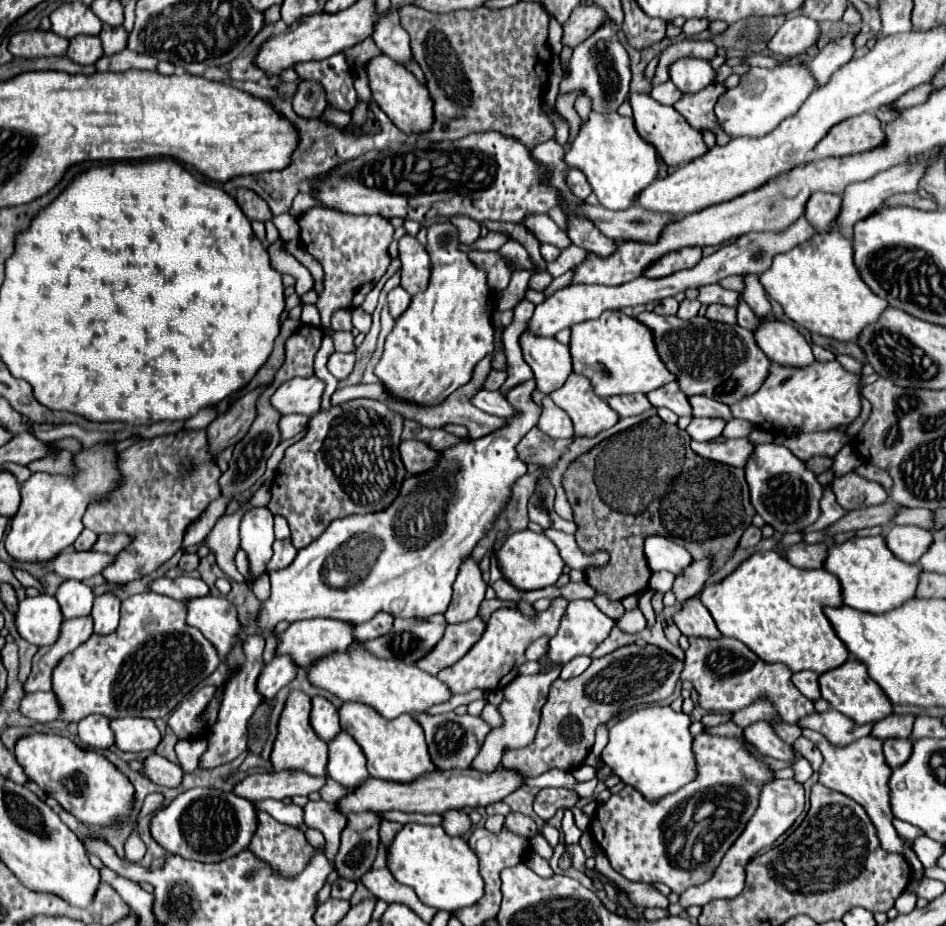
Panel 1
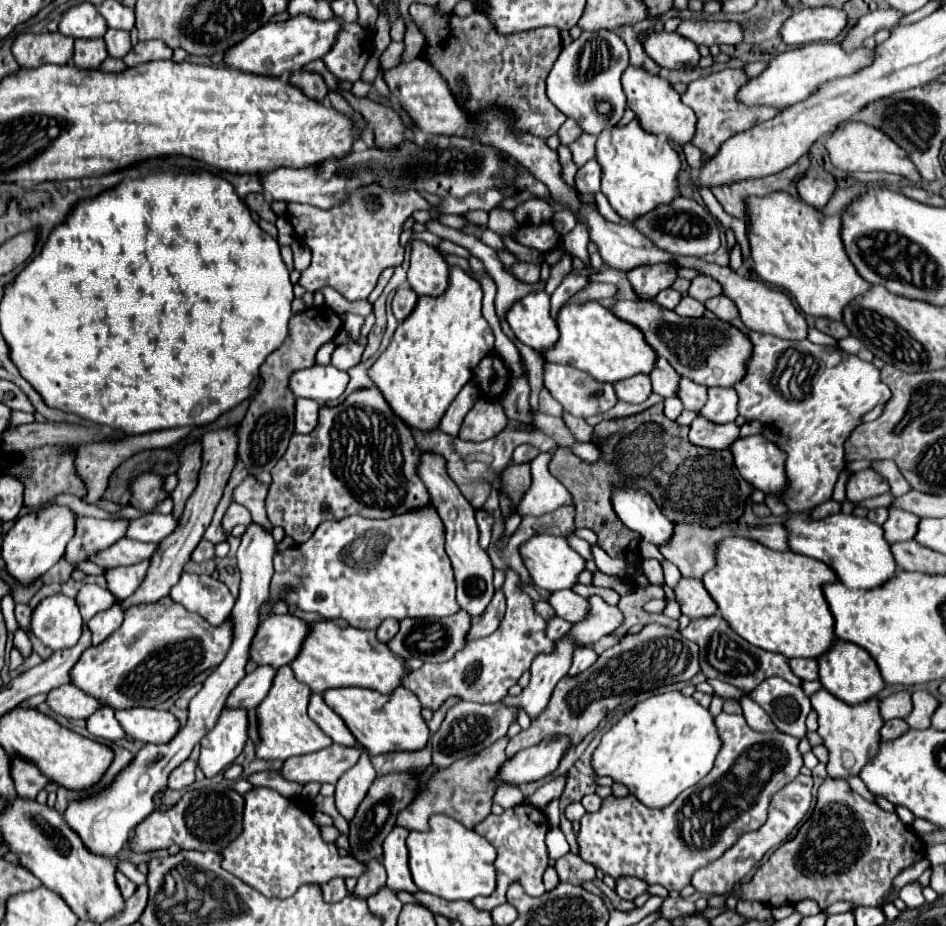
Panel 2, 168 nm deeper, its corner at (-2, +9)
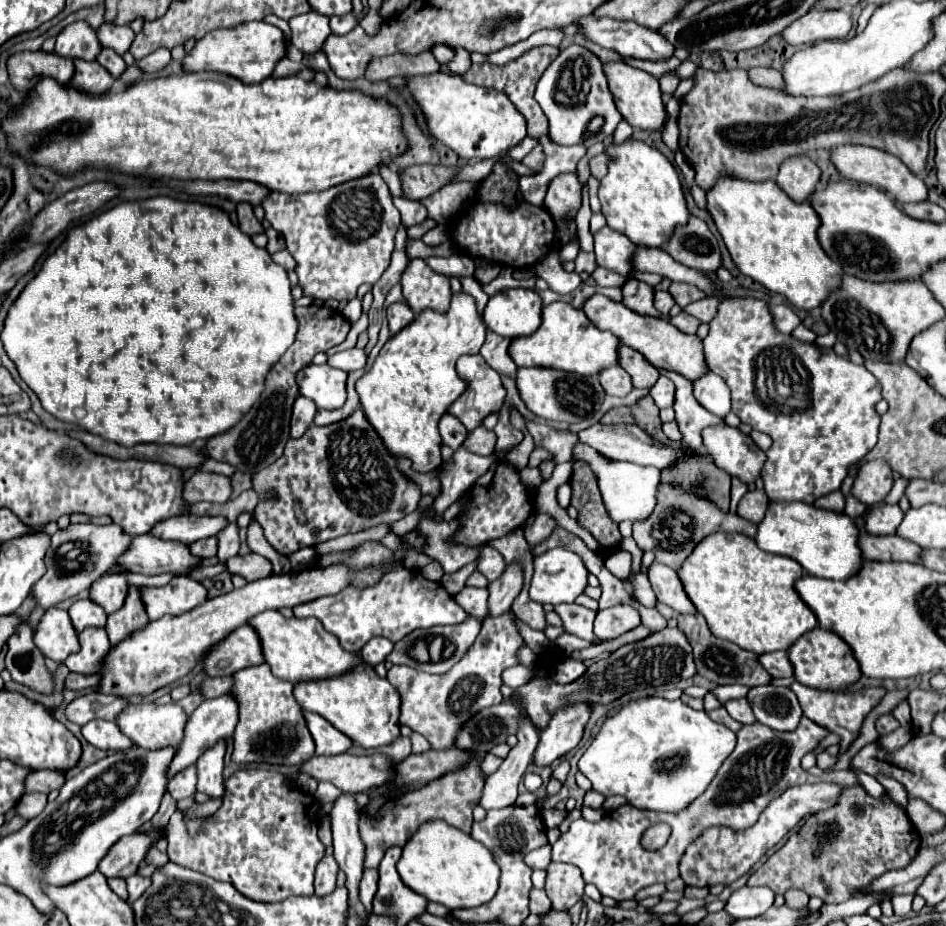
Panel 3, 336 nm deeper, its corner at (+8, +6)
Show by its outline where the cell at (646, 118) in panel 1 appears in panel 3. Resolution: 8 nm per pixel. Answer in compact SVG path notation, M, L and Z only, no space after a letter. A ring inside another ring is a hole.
M609 61L609 63L603 65L603 71L605 71L605 77L607 77L609 89L613 93L615 105L617 105L619 113L623 115L623 119L633 127L641 127L641 129L647 129L647 131L663 131L667 111L665 111L665 105L661 101L659 81L653 75L649 75L641 69L635 69L631 65L623 63L623 61Z

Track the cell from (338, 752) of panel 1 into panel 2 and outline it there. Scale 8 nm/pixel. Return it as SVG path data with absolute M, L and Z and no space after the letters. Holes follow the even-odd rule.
M357 744L355 748L361 750L361 756L355 766L351 766L339 780L337 780L337 790L335 790L335 806L341 816L347 820L353 818L359 802L365 798L369 786L377 778L377 772L367 756L367 752Z

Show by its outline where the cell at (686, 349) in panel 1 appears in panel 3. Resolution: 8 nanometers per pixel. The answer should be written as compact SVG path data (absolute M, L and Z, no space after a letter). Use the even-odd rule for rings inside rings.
M593 295L589 297L581 311L591 319L595 327L601 331L613 333L621 343L633 347L639 351L651 365L667 371L675 371L689 381L699 379L701 375L707 373L705 357L703 357L703 343L697 335L683 335L677 327L673 327L667 319L653 319L653 317L643 317L635 311L629 311L623 303L615 303L605 295Z

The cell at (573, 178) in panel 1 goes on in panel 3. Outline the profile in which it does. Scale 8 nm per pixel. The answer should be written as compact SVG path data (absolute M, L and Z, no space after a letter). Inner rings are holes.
M599 153L597 157L593 157L593 159L589 161L589 167L591 167L591 173L593 173L595 179L601 179L601 177L605 175L609 161L611 161L611 157L609 157L607 153Z

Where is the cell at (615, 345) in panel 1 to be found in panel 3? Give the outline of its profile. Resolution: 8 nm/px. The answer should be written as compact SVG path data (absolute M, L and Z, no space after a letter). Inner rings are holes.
M549 303L543 307L541 325L533 335L511 339L509 355L517 367L553 367L579 375L597 375L601 369L617 365L619 341L613 333L597 329L581 309L567 303Z

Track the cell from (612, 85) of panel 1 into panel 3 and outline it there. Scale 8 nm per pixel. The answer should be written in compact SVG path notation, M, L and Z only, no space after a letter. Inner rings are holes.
M571 45L559 53L559 57L547 67L543 77L537 83L535 99L541 105L547 121L549 121L549 139L557 145L587 145L587 125L595 115L605 119L601 131L595 135L593 143L605 141L613 135L617 123L623 119L615 107L613 95L607 87L603 63L585 47Z

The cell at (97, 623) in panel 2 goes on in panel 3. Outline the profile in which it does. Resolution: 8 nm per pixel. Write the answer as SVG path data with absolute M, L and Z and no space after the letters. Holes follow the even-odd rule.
M85 629L79 633L81 649L79 653L73 653L67 657L65 665L71 673L83 673L83 675L95 675L103 669L103 659L107 657L111 645L107 639L105 629Z

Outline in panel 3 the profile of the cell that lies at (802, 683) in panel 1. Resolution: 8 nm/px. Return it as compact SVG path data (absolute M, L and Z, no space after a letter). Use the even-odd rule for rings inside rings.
M775 651L769 655L759 655L759 661L771 677L793 677L793 667L787 659L787 651Z

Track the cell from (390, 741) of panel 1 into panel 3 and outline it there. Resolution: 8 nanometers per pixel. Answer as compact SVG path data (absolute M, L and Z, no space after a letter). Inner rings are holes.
M367 663L357 667L357 671L349 671L349 675L337 675L337 679L295 683L293 693L305 711L325 717L335 729L365 749L385 747L399 737L399 693Z

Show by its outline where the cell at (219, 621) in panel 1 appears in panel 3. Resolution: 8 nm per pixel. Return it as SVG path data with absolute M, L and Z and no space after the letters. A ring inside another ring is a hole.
M173 577L163 587L141 587L141 601L145 605L149 621L157 621L163 615L181 615L181 613L187 613L187 611L195 609L197 605L205 603L207 601L207 589L191 577Z

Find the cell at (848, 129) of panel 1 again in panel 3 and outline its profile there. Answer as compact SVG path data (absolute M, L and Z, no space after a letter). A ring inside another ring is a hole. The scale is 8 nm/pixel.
M841 145L833 149L833 163L839 169L839 173L849 179L849 181L857 181L857 183L867 183L873 187L879 187L883 191L887 191L897 205L905 205L905 203L921 203L927 201L927 191L925 191L925 183L919 175L915 175L913 171L909 171L905 167L905 163L901 163L901 159L897 159L895 155L889 155L885 151L879 151L875 147L861 147L861 145Z

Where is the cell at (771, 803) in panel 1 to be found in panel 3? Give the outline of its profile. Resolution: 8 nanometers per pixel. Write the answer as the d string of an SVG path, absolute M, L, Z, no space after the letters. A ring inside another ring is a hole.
M829 781L795 785L789 787L785 793L781 793L777 799L773 799L761 813L759 821L753 827L747 827L745 831L733 831L731 827L723 827L723 825L709 827L709 831L703 831L687 847L685 855L681 855L681 863L679 863L681 879L685 881L685 885L691 887L711 887L717 883L729 885L737 881L761 859L761 855L765 855L771 847L775 847L803 817L835 807L843 789L845 785L829 783Z

